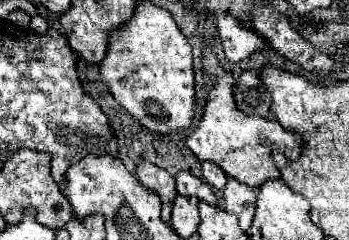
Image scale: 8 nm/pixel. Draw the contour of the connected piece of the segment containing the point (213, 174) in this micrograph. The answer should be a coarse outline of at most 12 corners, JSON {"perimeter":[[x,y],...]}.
{"perimeter":[[203,162],[203,178],[217,190],[227,184],[227,174],[217,164]]}

